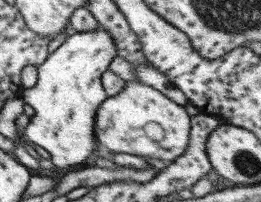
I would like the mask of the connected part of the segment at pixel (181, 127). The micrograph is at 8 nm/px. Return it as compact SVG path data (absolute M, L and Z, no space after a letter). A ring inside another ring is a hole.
M128 81L126 87L118 95L107 97L100 105L100 109L96 113L95 130L98 145L103 145L113 154L126 153L140 157L156 157L156 159L163 159L166 163L170 163L186 152L190 141L191 117L184 106L177 105L164 93L160 93L148 85L138 83L138 81ZM150 123L156 123L160 129L163 129L164 137L160 141L152 139L148 135L148 131L143 130Z

